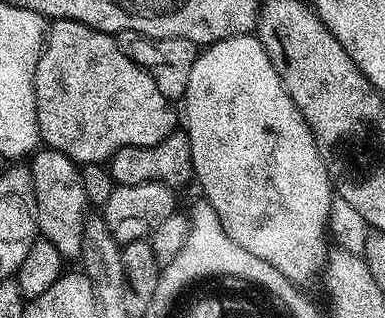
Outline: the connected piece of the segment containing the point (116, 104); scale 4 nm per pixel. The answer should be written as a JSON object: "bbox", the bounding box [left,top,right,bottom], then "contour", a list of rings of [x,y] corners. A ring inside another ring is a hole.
{"bbox":[34,19,179,165],"contour":[[[55,19],[48,24],[44,47],[35,69],[34,89],[40,142],[46,148],[62,151],[78,165],[104,164],[124,147],[154,147],[179,127],[178,112],[177,115],[173,112],[174,104],[159,93],[159,85],[155,85],[149,72],[121,52],[110,32],[88,27],[79,21]]]}

